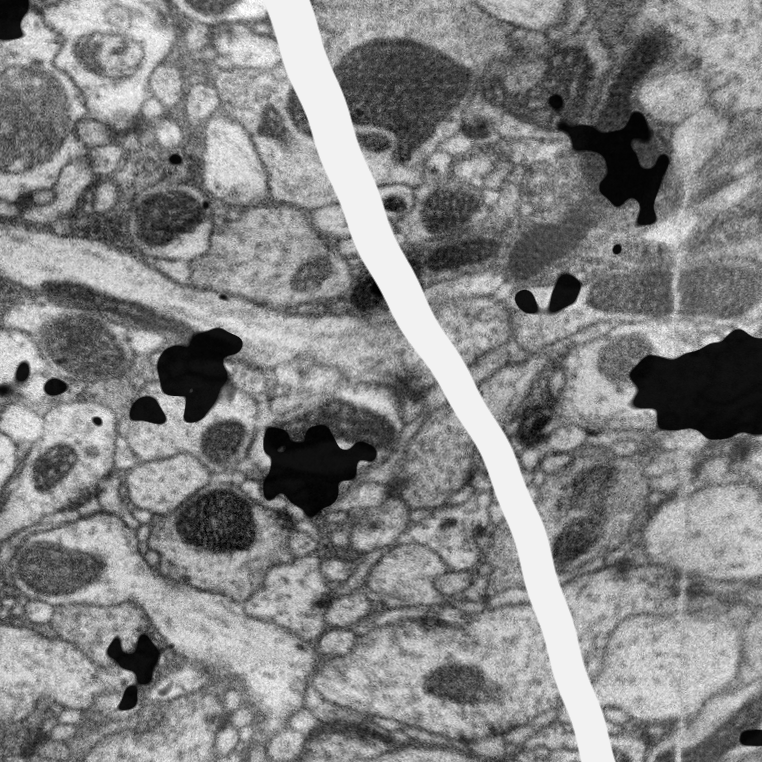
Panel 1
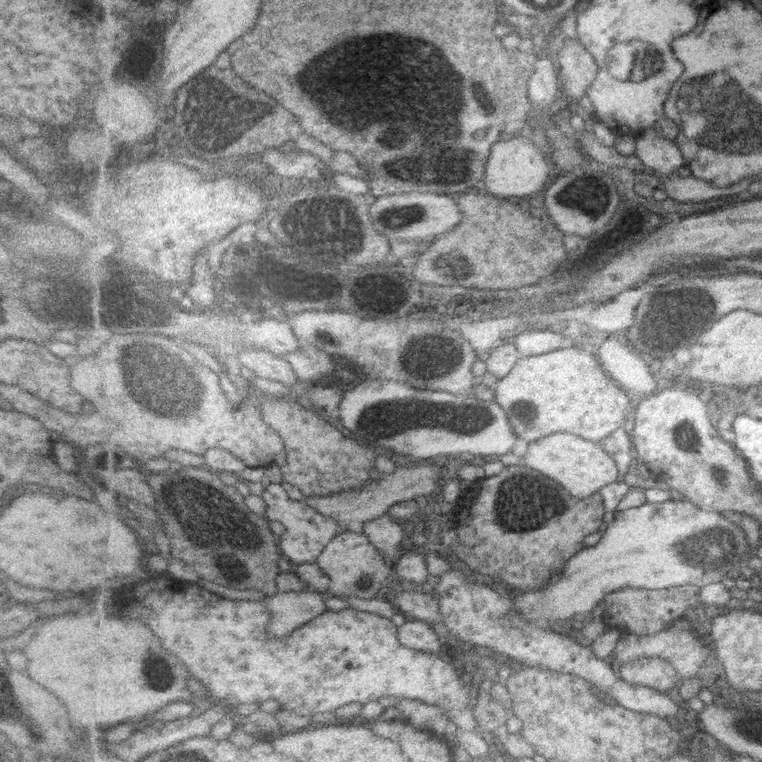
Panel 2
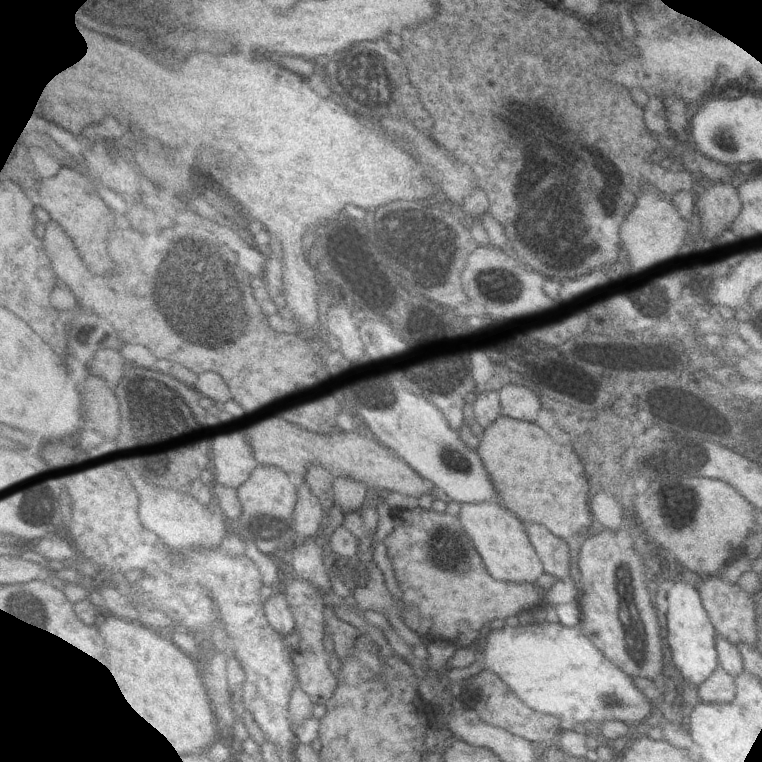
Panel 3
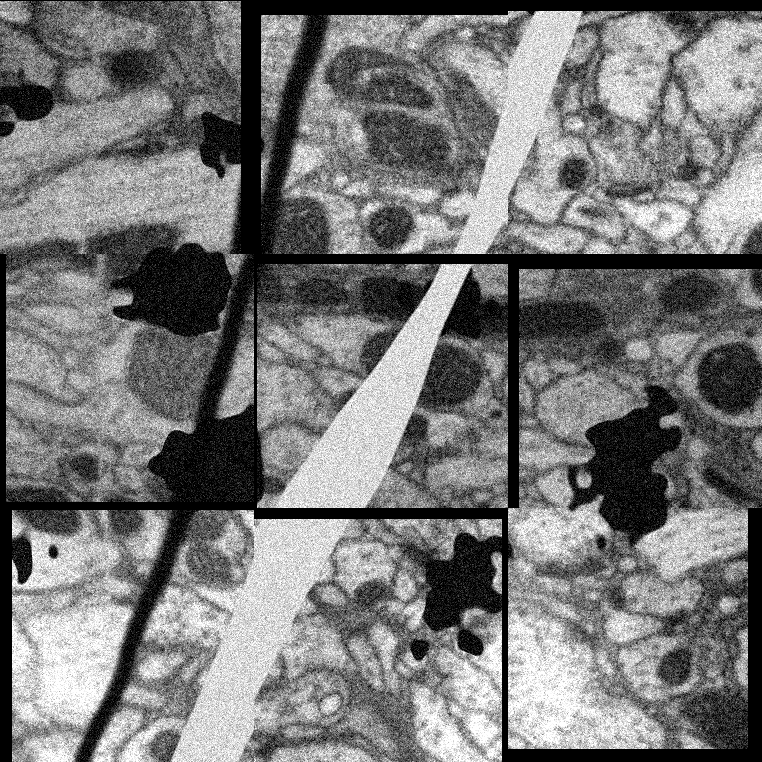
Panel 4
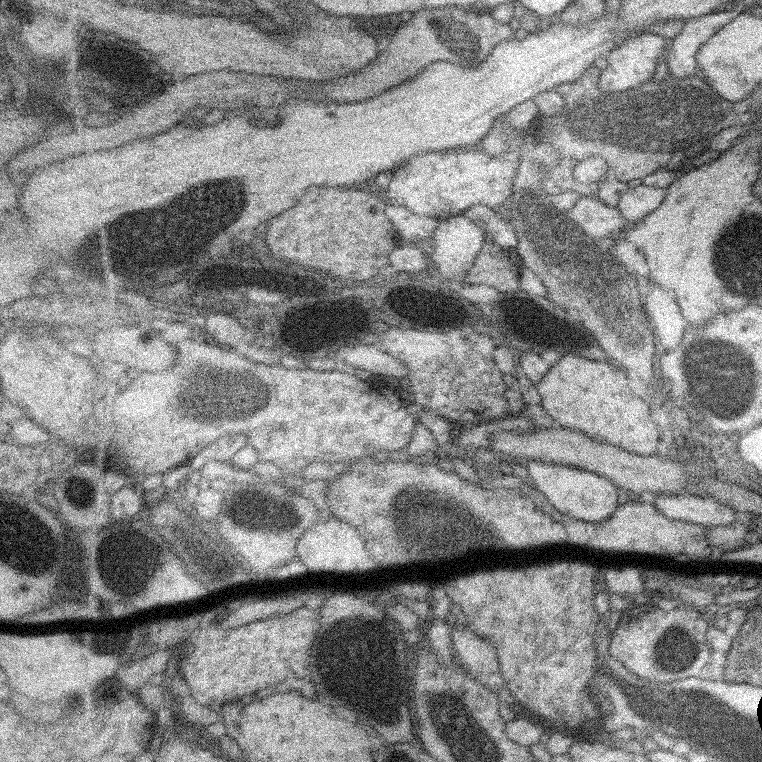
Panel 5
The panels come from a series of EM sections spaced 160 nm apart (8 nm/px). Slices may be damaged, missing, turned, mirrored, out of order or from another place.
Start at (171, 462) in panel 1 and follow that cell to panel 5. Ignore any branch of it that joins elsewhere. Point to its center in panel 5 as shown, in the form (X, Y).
(580, 494)

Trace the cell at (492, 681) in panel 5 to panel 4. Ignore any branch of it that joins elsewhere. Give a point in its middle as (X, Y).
(474, 688)

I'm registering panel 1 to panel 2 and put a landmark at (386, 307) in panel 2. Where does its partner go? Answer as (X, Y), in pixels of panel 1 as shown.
(368, 307)

